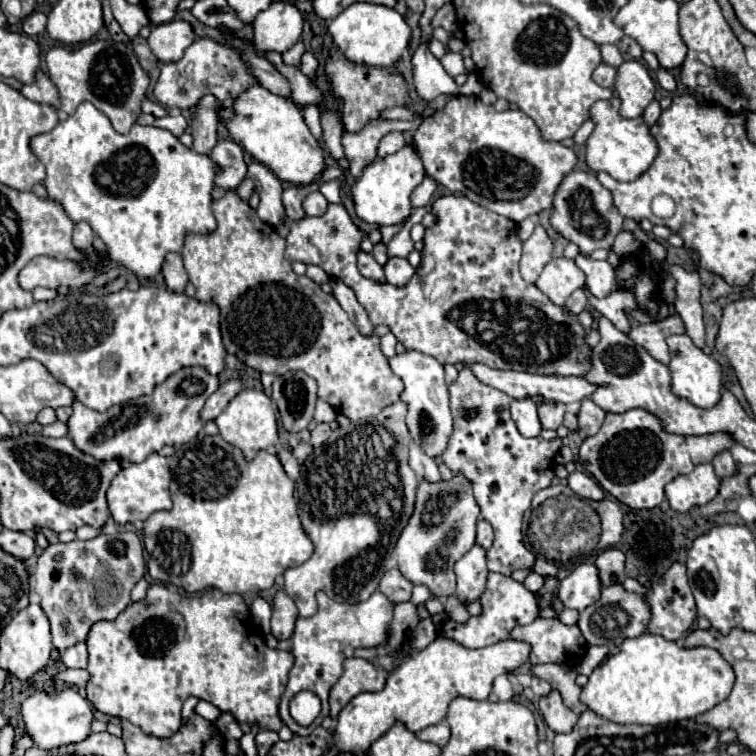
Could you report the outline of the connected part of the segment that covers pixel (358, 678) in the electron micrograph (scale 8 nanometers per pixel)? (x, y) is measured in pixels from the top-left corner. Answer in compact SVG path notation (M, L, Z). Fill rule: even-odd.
M347 658L343 662L343 676L329 693L331 718L337 718L347 702L359 692L377 692L383 690L387 676L391 672L379 664L373 664L363 658Z

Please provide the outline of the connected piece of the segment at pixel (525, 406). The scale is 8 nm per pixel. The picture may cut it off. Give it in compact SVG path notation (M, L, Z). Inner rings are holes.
M531 398L511 402L511 418L515 420L523 436L539 436L541 422L537 416L537 404Z

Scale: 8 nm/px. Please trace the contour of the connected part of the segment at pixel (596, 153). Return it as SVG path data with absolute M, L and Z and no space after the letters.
M619 96L593 104L591 120L595 122L595 130L587 140L585 162L593 172L609 172L615 180L635 180L653 164L655 156L659 154L659 146L645 120L641 116L631 120L623 118L619 114L619 106Z

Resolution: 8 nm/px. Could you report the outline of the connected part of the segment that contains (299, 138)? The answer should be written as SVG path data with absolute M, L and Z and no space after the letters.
M263 86L249 88L235 100L235 118L223 122L233 140L239 142L257 162L267 166L279 180L303 186L315 182L325 170L325 150L311 134L297 104L281 100Z

